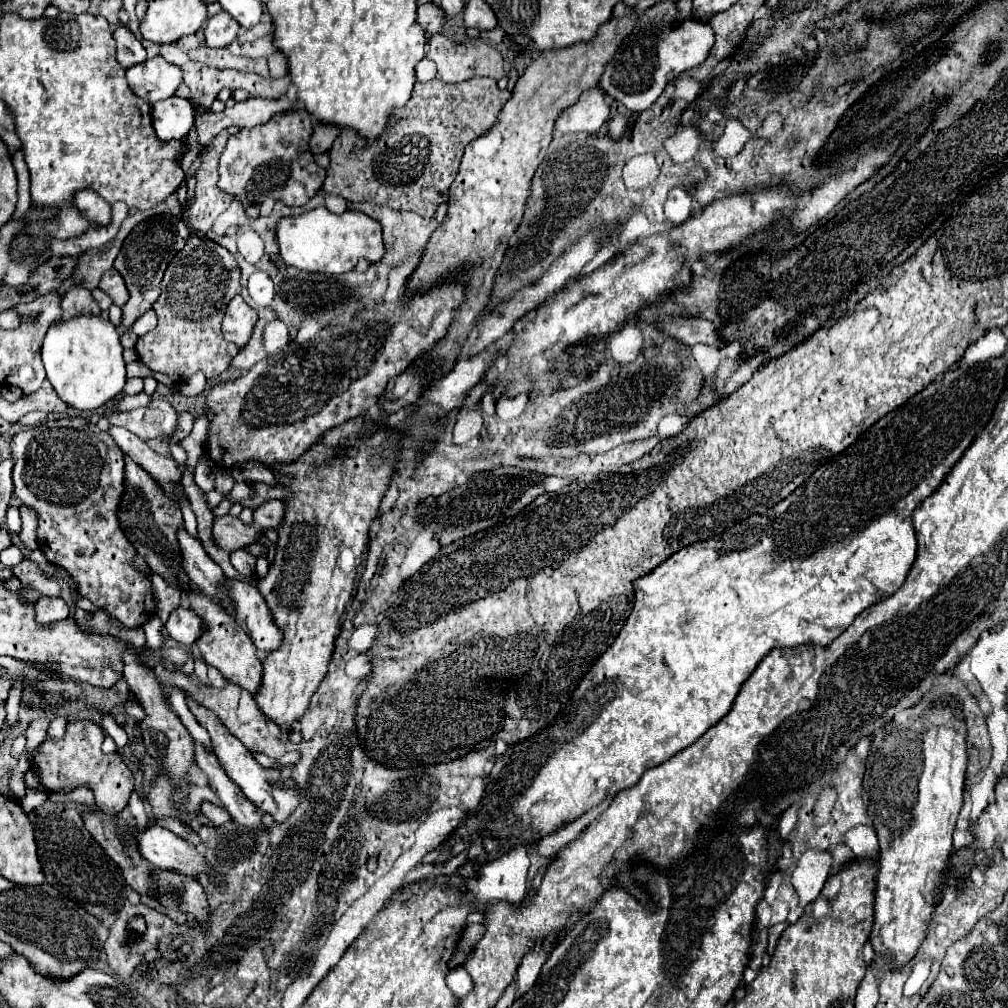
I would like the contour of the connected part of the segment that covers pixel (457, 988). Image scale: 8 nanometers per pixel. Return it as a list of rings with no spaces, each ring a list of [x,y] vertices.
[[[457,967],[457,969],[451,969],[447,973],[447,985],[449,989],[457,995],[457,997],[465,997],[471,987],[473,987],[473,981],[469,977],[469,973],[463,969],[463,967]]]

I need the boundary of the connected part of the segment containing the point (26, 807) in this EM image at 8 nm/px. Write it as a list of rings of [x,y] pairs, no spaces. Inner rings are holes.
[[[29,789],[26,793],[26,796],[20,800],[20,805],[26,815],[28,815],[36,807],[42,805],[48,796],[44,792],[34,791]]]

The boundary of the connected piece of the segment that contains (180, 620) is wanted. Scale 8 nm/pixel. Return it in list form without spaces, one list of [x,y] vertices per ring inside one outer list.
[[[177,607],[177,609],[171,611],[171,617],[165,623],[165,629],[169,631],[169,635],[175,641],[191,645],[201,635],[203,625],[201,625],[201,619],[195,613],[191,613],[189,609]]]

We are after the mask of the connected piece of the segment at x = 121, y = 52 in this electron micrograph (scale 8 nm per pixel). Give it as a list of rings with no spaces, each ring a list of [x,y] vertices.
[[[117,27],[113,31],[113,39],[117,43],[117,61],[123,69],[129,69],[137,63],[143,63],[147,59],[145,47],[141,45],[141,41],[129,31],[129,27]]]

